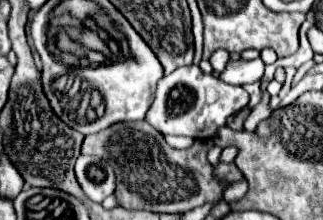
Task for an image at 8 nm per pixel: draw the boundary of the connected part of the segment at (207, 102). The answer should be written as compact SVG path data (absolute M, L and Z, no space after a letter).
M198 65L178 67L170 75L158 81L156 99L146 115L146 121L156 127L162 135L186 135L192 139L212 139L216 129L238 109L248 105L248 93L242 87L222 83L214 75L202 73Z

